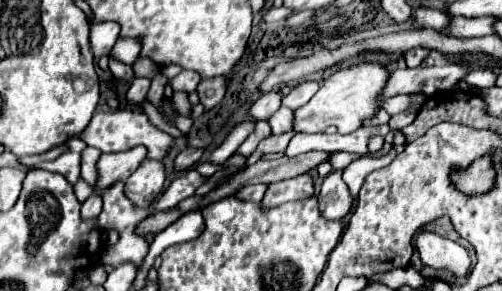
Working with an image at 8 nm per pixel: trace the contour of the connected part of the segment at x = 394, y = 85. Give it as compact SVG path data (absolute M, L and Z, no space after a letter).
M436 64L436 66L418 66L390 72L390 80L386 80L386 92L382 92L382 100L396 94L412 94L424 92L432 96L436 92L452 90L466 70L460 64Z

